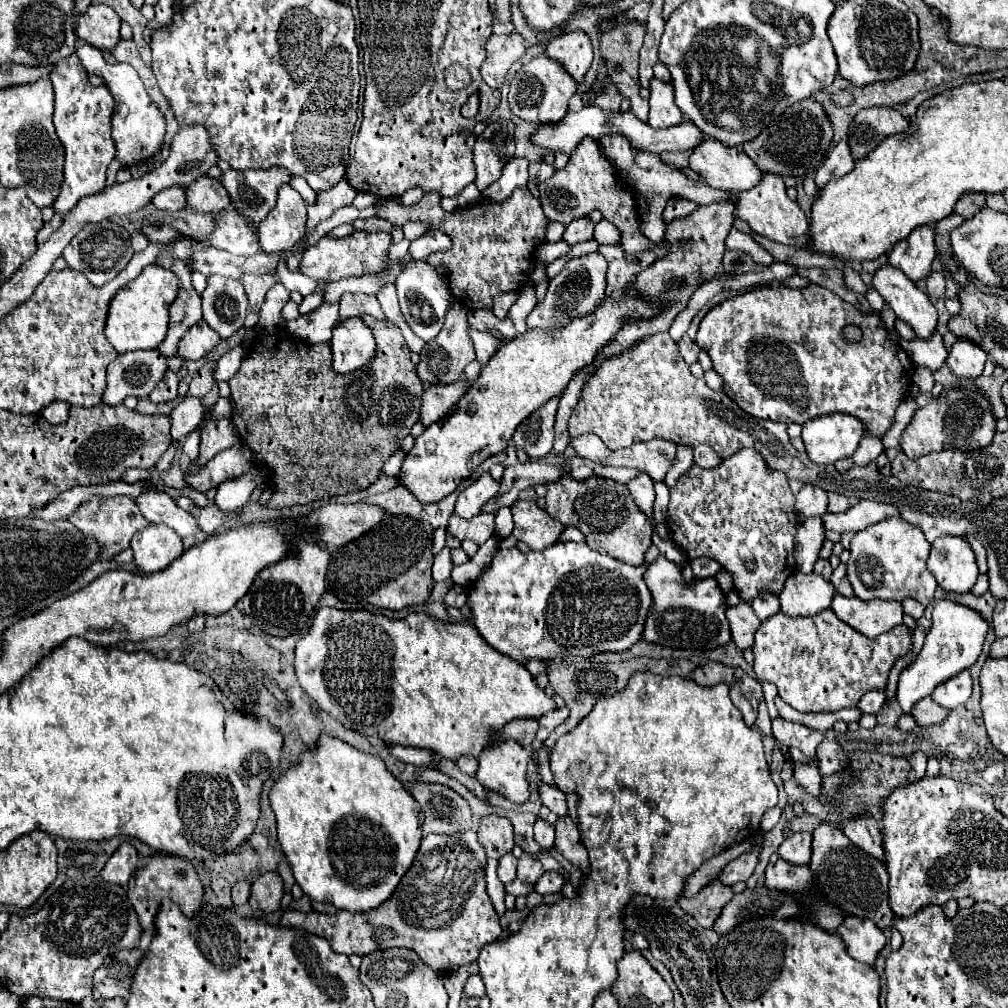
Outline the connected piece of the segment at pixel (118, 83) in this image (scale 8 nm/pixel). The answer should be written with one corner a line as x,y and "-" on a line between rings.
83,44
77,48
77,56
81,58
81,64
87,68
89,74
97,74
103,78
105,86
109,88
109,92
115,98
115,114
113,114
113,142
117,148
117,160
123,166
135,166
135,164
145,164
147,160
151,160
157,152
161,152
163,146
163,138
165,138
165,116
163,112
157,108
157,104
149,98
143,80
139,78
139,74
135,72
133,66
125,64
125,62
115,62
109,64
105,62
103,54
99,48
91,46
91,44

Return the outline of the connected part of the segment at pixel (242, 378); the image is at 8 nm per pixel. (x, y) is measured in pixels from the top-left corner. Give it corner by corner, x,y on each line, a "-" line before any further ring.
363,316
363,322
373,330
375,334
375,340
377,340
377,354
375,358
371,360
373,364
369,364
367,368
361,368
357,372
351,372
351,374
337,374
333,372
333,360
331,360
331,348
327,344
309,344
309,342
303,342
303,340
293,340
289,336
289,332
275,332
275,334
267,334
263,336
255,348
247,354
247,358
243,360
241,368
237,370
237,374
229,380
229,386
231,386
231,400
233,400
233,406
235,406
235,412
233,412
233,422
239,430
239,436
241,440
249,446
249,450
253,452
253,458
257,464
265,464
269,470
271,470
271,484
273,484
273,492
271,492
271,498
263,504
267,508
291,508
291,506
297,506
297,504
321,504
321,502
327,502
335,496
341,496
341,494
351,494
351,492
359,492
359,490
365,490
369,488
377,476
381,474
381,466
383,462
389,460
389,456
393,456
399,446
401,446
401,440
411,432
411,426
419,420
419,410
421,410
421,394
423,394
423,384
417,376
417,370
415,370
415,364
411,362
411,350
401,334
401,330
393,324
393,322
381,322
381,320
375,320
373,316

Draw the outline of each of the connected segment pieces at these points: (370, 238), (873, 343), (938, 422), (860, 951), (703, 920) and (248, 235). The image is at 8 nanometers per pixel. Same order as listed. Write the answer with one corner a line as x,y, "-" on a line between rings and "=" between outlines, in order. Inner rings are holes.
353,232
345,238
327,238
319,244
309,247
301,260
301,273
317,281
319,285
338,281
343,276
365,276
365,274
381,274
389,268
389,232
=
809,284
807,288
761,286
729,298
707,312
697,332
697,344
711,356
713,370
723,376
723,390
751,416
785,424
805,424
821,414
845,412
863,422
865,436
877,438
883,438
893,426
895,410
903,396
907,396
915,372
915,364
885,328
879,312
863,314
835,292
817,284
-
845,326
857,326
861,338
849,342
843,336
=
943,390
939,398
933,398
927,406
915,412
911,424
903,434
901,450
909,458
921,458
929,452
949,448
969,452
975,448
989,446
993,436
995,436
995,418
991,414
991,406
985,396
969,390
=
847,916
845,922
839,926
839,936
847,944
849,954
855,960
875,964
877,954
885,946
885,934
871,922
861,920
857,916
=
711,882
707,884
695,898
679,898
679,906
691,914
699,926
711,928
717,916
721,914
721,908
733,898
731,886
723,886
721,882
=
227,208
215,216
215,228
209,238
197,240
193,250
201,250
205,246
227,250
237,256
253,256
253,252
259,252
259,238
241,212

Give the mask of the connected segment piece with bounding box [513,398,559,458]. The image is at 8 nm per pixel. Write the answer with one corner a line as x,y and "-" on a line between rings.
559,398
549,400
549,404
533,412
529,420
523,420
513,434
515,446
525,450
531,458
543,458
553,448
553,434
555,434
553,422
555,422
557,404

